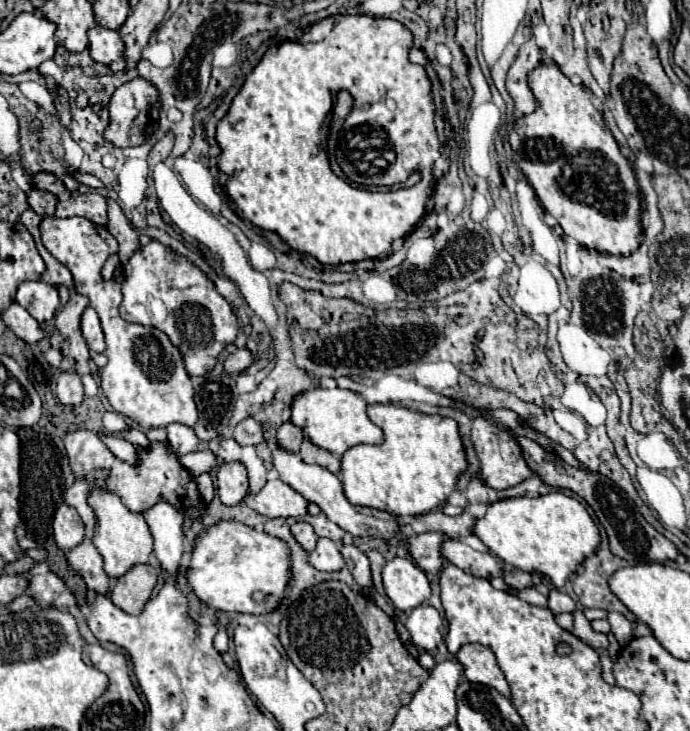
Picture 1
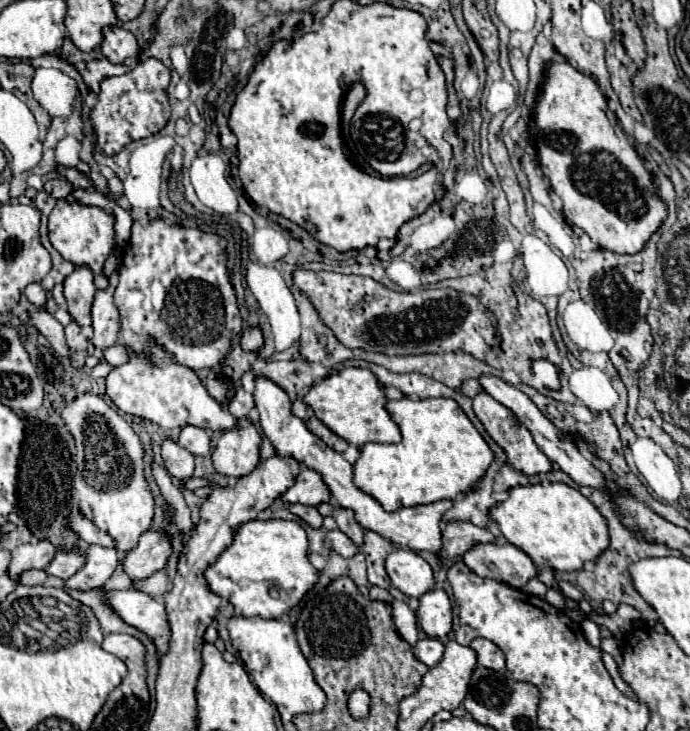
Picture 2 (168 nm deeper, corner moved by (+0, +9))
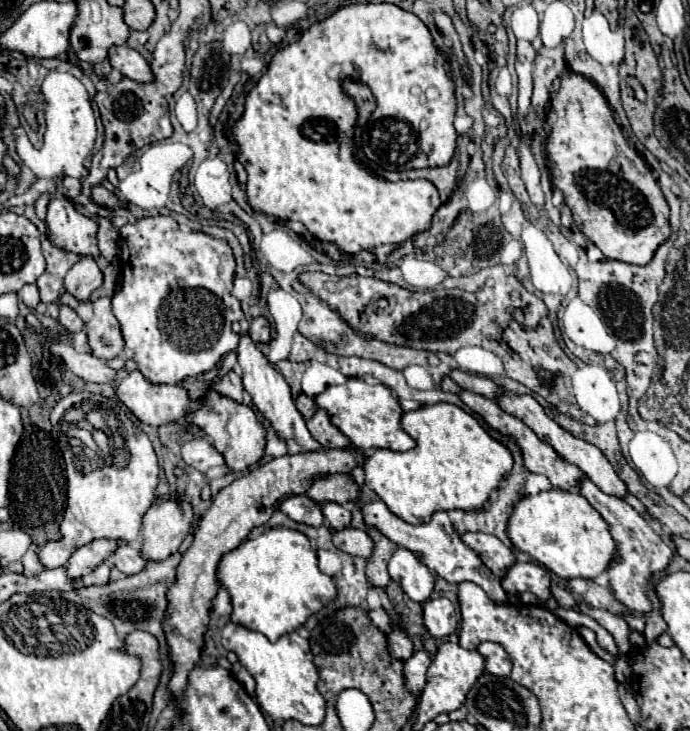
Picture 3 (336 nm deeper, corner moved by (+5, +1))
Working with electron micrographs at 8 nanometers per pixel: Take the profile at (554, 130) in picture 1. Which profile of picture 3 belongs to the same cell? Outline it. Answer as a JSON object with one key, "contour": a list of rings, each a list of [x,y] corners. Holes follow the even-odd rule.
{"contour":[[[569,72],[561,78],[561,88],[551,100],[547,124],[551,126],[551,132],[545,146],[553,184],[555,188],[563,190],[565,202],[571,208],[579,230],[611,260],[639,266],[649,264],[649,260],[653,260],[655,256],[655,250],[671,234],[669,206],[641,154],[635,152],[625,140],[617,140],[617,124],[605,96],[587,78]]]}

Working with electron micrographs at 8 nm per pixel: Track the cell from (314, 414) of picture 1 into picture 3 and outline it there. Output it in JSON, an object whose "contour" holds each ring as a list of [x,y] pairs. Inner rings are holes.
{"contour":[[[349,378],[341,386],[327,386],[327,390],[315,396],[319,408],[325,408],[333,420],[333,424],[355,444],[359,450],[369,448],[389,448],[389,450],[411,450],[415,448],[415,440],[401,428],[403,408],[399,400],[391,394],[383,384],[369,384],[363,378]]]}

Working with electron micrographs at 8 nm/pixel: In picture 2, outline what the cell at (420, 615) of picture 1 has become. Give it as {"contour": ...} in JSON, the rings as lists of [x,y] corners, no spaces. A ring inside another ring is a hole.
{"contour":[[[430,590],[420,596],[420,608],[416,610],[422,630],[430,638],[442,640],[452,628],[452,604],[444,590]]]}

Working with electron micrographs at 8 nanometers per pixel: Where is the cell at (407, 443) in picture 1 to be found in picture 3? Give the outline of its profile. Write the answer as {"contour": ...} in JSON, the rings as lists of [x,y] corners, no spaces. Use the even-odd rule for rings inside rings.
{"contour":[[[433,404],[421,406],[419,410],[405,412],[401,418],[403,430],[417,442],[413,450],[393,452],[375,450],[363,464],[365,486],[375,490],[387,508],[409,524],[429,522],[433,512],[439,510],[479,510],[489,500],[489,496],[499,488],[499,482],[513,468],[511,450],[499,440],[491,438],[489,432],[479,424],[479,420],[455,404]]]}

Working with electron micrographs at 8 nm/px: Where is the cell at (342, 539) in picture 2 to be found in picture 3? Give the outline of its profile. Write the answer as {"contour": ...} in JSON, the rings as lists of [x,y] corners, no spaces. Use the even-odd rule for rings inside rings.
{"contour":[[[343,528],[339,532],[333,534],[333,542],[339,550],[351,554],[351,556],[361,556],[361,558],[369,558],[373,554],[373,540],[365,530],[359,528]]]}

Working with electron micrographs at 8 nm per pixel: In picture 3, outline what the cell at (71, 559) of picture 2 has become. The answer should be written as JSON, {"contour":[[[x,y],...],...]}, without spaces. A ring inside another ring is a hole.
{"contour":[[[93,540],[93,542],[81,546],[71,556],[71,562],[65,566],[69,578],[81,578],[81,576],[93,572],[93,568],[103,564],[113,554],[113,548],[117,548],[117,544],[121,544],[121,542],[119,540]]]}

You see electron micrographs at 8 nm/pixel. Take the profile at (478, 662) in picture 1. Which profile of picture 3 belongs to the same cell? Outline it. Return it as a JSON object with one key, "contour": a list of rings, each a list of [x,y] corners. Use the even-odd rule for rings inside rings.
{"contour":[[[483,642],[477,648],[485,658],[487,658],[487,672],[495,674],[495,676],[509,676],[511,674],[511,662],[507,664],[507,652],[493,642]]]}

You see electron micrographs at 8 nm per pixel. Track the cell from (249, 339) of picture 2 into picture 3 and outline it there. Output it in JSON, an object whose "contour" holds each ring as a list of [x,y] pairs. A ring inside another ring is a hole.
{"contour":[[[259,316],[259,318],[255,318],[253,322],[251,322],[251,326],[249,326],[249,334],[251,334],[251,338],[255,340],[255,342],[269,342],[271,340],[271,324],[267,322],[267,318],[265,316]]]}

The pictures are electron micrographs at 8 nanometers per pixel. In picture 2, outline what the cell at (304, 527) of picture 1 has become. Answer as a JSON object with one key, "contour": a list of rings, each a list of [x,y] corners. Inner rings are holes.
{"contour":[[[290,504],[288,510],[292,514],[296,514],[298,518],[302,518],[306,524],[310,524],[312,528],[322,528],[322,516],[318,514],[318,510],[314,506],[302,506],[302,504]]]}

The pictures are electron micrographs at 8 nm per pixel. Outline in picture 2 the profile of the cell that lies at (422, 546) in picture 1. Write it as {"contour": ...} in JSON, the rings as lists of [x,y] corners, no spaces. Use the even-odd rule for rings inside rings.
{"contour":[[[448,522],[442,530],[442,548],[436,552],[440,560],[454,560],[478,542],[492,542],[494,536],[472,522]]]}

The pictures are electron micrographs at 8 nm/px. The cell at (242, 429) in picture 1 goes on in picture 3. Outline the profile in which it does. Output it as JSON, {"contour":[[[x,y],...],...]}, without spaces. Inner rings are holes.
{"contour":[[[227,372],[225,376],[217,378],[213,382],[213,388],[223,394],[223,396],[229,396],[233,398],[235,402],[243,402],[243,384],[241,384],[241,376],[237,372]]]}

